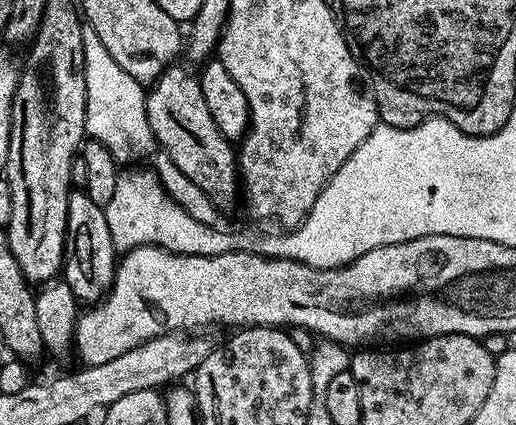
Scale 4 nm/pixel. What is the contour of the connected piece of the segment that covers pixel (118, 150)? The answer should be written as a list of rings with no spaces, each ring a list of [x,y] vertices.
[[[89,24],[83,25],[82,43],[84,44],[84,80],[86,81],[86,132],[93,141],[104,144],[108,152],[120,163],[126,164],[131,158],[131,163],[138,164],[141,158],[149,159],[155,153],[156,143],[154,133],[148,124],[148,112],[146,111],[146,95],[143,83],[138,82],[116,60],[112,60],[112,55],[104,44],[95,36],[94,29]]]

